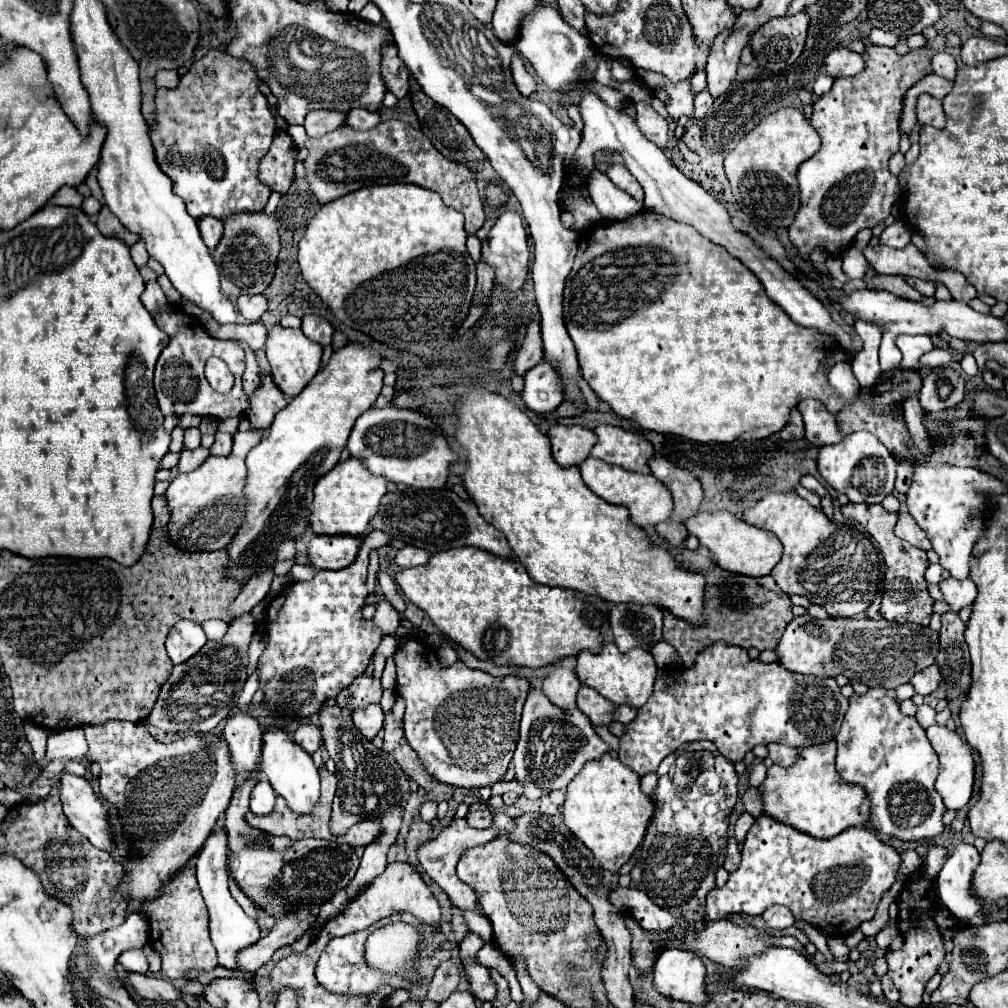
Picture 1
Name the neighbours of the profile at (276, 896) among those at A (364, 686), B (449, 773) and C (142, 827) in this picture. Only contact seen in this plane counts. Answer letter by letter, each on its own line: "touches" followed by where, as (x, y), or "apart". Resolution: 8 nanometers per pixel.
A: apart
B: apart
C: touches (229, 802)

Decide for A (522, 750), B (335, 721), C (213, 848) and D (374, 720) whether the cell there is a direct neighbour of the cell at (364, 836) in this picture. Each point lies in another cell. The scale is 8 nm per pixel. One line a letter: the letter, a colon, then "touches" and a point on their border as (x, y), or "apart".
A: apart
B: touches (368, 819)
C: apart
D: apart

